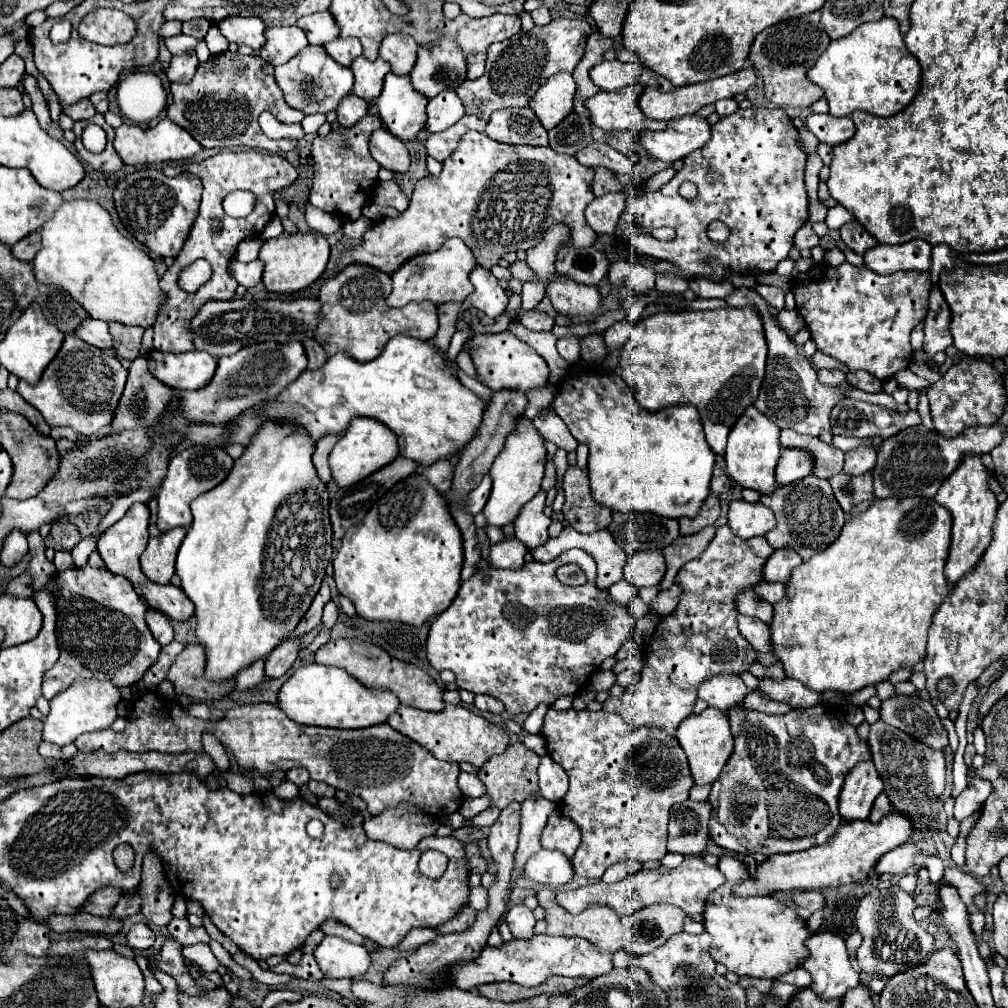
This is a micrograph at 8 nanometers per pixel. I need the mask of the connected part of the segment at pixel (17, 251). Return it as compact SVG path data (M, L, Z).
M32 232L12 246L12 254L18 260L26 260L26 262L32 262L38 250L40 250L40 232Z

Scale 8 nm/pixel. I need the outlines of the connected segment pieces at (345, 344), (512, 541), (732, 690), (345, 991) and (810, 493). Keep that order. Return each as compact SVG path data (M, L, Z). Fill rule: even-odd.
M352 264L320 288L322 320L314 338L326 350L328 358L338 352L346 352L356 362L370 362L384 350L388 338L396 334L418 340L430 340L436 334L436 306L432 302L410 302L404 308L390 308L384 302L390 294L390 284L392 280L388 274L370 266Z
M504 538L490 550L490 564L494 568L520 568L524 564L524 554L528 548L522 546L518 538Z
M714 674L706 678L698 688L698 698L702 698L708 706L716 706L728 712L730 706L744 700L748 688L736 674Z
M324 978L324 987L330 991L339 993L342 997L347 998L359 1005L360 1002L353 996L351 992L351 980L350 979L326 979Z
M806 476L798 482L792 482L788 486L776 488L772 494L762 494L760 502L774 510L778 526L766 534L766 540L772 548L794 548L800 552L804 560L814 556L816 552L824 550L828 540L836 540L840 536L840 530L846 522L846 512L836 502L830 482L820 480L816 476ZM830 534L834 536L830 536Z

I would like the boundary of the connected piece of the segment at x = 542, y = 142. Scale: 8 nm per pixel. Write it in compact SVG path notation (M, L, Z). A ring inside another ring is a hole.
M528 106L494 112L486 126L486 134L504 144L548 146L548 132Z

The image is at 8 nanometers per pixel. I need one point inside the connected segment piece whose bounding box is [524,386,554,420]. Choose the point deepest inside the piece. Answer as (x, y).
(541, 397)

